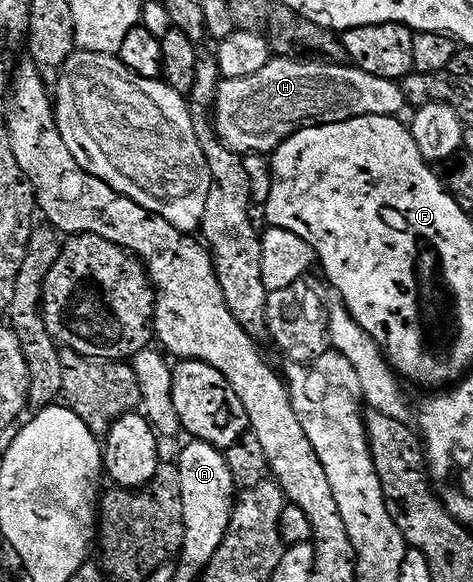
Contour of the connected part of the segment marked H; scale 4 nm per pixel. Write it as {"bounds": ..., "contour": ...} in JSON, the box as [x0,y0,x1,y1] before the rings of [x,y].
{"bounds":[214,60,406,154],"contour":[[[279,60],[268,61],[258,74],[250,74],[233,80],[221,79],[216,91],[214,105],[214,127],[221,142],[230,150],[241,154],[248,152],[275,153],[282,141],[290,138],[303,128],[320,128],[323,124],[337,124],[363,116],[395,116],[406,108],[403,87],[397,81],[378,78],[366,74],[366,70],[351,63],[333,64],[314,60]]]}

